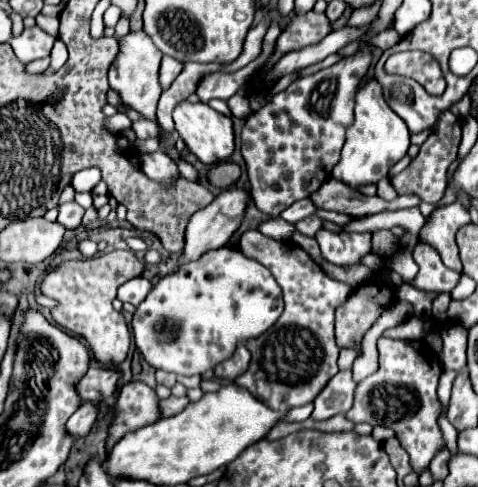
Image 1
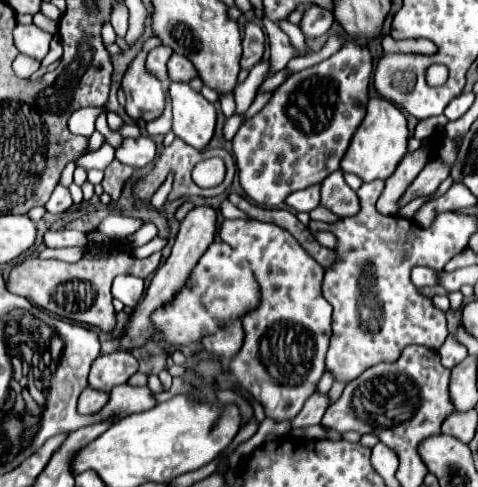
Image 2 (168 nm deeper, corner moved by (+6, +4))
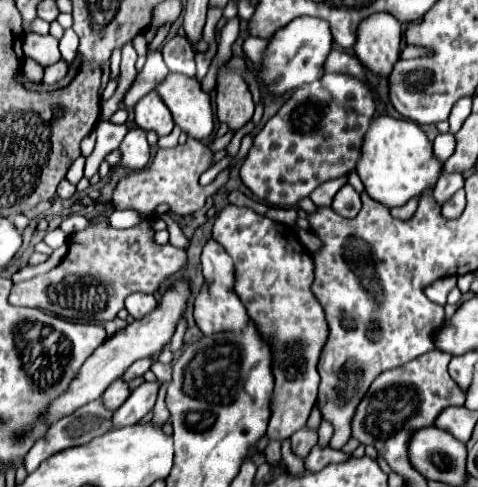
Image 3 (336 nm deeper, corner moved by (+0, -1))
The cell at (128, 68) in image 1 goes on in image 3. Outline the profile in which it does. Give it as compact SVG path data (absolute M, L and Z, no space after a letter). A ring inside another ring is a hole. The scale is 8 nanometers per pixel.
M150 91L136 103L134 115L138 127L144 131L154 131L158 137L164 137L174 129L172 115L168 113L168 107L162 105L160 97L156 97L156 91Z

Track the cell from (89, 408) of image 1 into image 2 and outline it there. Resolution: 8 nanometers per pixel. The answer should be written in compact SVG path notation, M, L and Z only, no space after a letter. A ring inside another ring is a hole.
M84 388L84 392L78 398L78 412L80 414L92 414L98 412L98 408L102 408L102 404L106 402L106 392L98 392L92 388Z

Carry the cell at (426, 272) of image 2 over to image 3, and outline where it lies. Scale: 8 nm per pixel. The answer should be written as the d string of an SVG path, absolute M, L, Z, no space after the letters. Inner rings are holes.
M442 277L438 281L434 281L430 287L426 287L426 297L438 305L446 305L446 297L450 293L450 289L456 287L456 277Z

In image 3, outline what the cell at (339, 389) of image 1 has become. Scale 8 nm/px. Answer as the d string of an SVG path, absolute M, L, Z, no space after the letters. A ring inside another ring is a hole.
M300 429L298 433L294 433L290 437L290 445L292 445L292 453L306 459L306 455L312 451L312 447L316 445L318 441L318 433L316 431L310 431L310 429Z

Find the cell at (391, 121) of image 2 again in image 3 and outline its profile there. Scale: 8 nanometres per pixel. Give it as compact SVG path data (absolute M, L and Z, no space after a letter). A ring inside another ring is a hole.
M384 115L372 121L366 133L356 173L360 175L366 193L374 201L382 203L388 209L394 209L414 197L424 195L426 191L432 191L438 177L442 175L442 161L434 157L432 143L416 123Z

